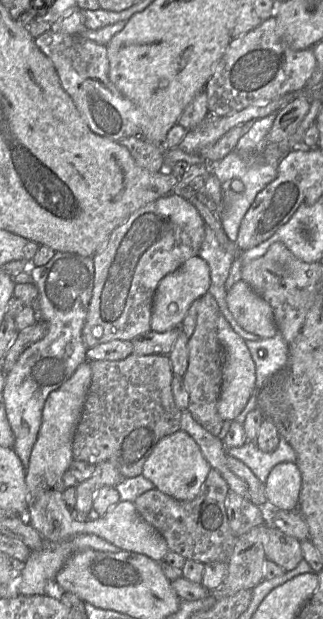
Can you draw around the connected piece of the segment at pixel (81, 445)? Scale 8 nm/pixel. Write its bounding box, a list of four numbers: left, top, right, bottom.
[72,354,182,478]

